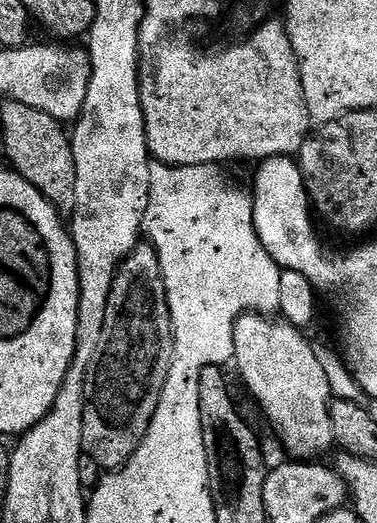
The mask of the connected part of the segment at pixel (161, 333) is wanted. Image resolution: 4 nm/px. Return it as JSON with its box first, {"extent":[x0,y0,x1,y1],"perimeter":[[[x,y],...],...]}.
{"extent":[83,243,173,471],"perimeter":[[[139,243],[127,255],[127,259],[122,263],[115,275],[115,283],[111,287],[111,299],[107,299],[107,319],[103,323],[103,339],[99,339],[99,351],[93,353],[93,362],[91,362],[87,371],[87,379],[85,380],[85,406],[83,407],[83,453],[88,460],[90,457],[95,464],[102,465],[102,470],[116,471],[129,462],[131,455],[135,455],[135,451],[143,443],[143,439],[149,430],[151,419],[159,407],[159,399],[161,398],[163,387],[167,383],[167,375],[169,374],[172,358],[173,324],[171,323],[171,311],[167,303],[167,291],[165,290],[165,280],[163,279],[159,257],[152,245]]]}

